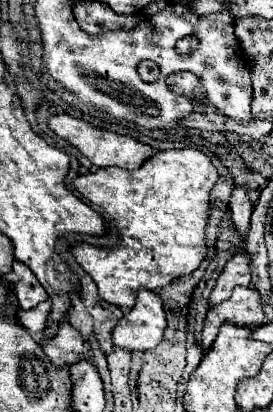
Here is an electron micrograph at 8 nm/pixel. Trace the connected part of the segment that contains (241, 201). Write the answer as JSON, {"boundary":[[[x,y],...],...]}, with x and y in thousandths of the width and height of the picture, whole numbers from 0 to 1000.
{"boundary":[[[857,456],[850,461],[850,481],[842,481],[842,510],[850,510],[850,534],[857,549],[872,558],[879,573],[894,573],[908,563],[916,549],[916,519],[923,519],[923,490],[901,471],[894,456]]]}

